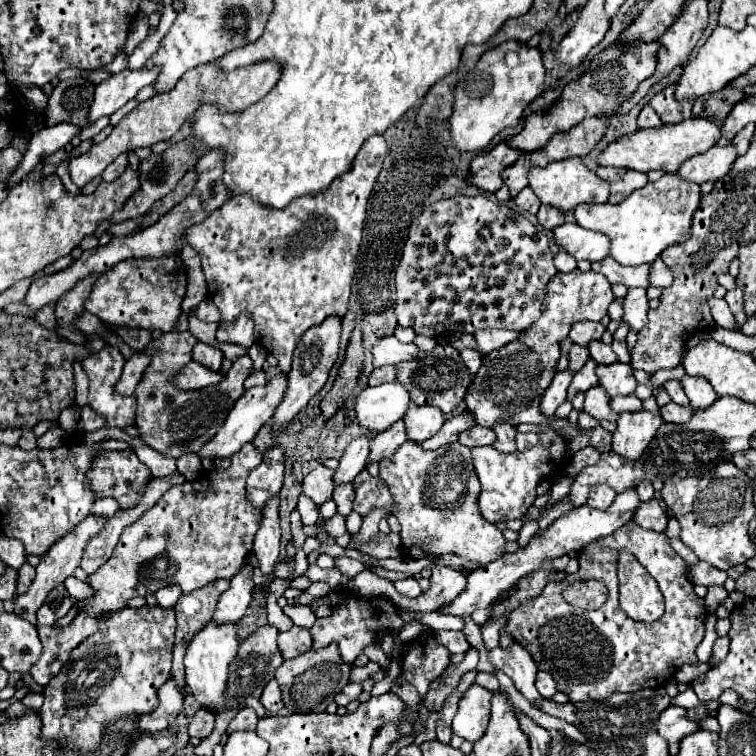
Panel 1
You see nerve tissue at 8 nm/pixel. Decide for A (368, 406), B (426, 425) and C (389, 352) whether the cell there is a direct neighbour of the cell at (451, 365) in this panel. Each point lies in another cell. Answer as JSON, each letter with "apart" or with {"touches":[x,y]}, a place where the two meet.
{"A":{"touches":[405,388]},"B":{"touches":[430,404]},"C":{"touches":[409,360]}}

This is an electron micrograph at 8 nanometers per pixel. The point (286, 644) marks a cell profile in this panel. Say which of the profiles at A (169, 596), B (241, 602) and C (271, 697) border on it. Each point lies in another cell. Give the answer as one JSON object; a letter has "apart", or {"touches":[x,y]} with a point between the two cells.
{"A":"apart","B":"apart","C":"apart"}

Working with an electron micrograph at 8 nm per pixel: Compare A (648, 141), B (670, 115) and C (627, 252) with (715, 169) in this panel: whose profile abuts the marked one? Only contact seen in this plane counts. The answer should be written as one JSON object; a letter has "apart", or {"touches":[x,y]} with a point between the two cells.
{"A":{"touches":[696,154]},"B":"apart","C":{"touches":[687,179]}}

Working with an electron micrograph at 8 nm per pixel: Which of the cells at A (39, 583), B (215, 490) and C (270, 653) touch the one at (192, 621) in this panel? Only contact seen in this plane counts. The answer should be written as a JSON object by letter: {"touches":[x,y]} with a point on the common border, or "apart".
{"A":"apart","B":{"touches":[206,584]},"C":"apart"}

